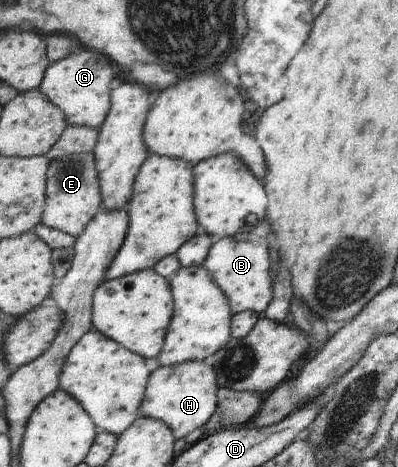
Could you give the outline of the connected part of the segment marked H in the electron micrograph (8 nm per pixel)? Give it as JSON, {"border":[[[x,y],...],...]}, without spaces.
{"border":[[[195,360],[178,366],[160,366],[153,371],[142,403],[142,417],[161,420],[173,429],[176,439],[205,427],[217,413],[217,373],[205,362]]]}

